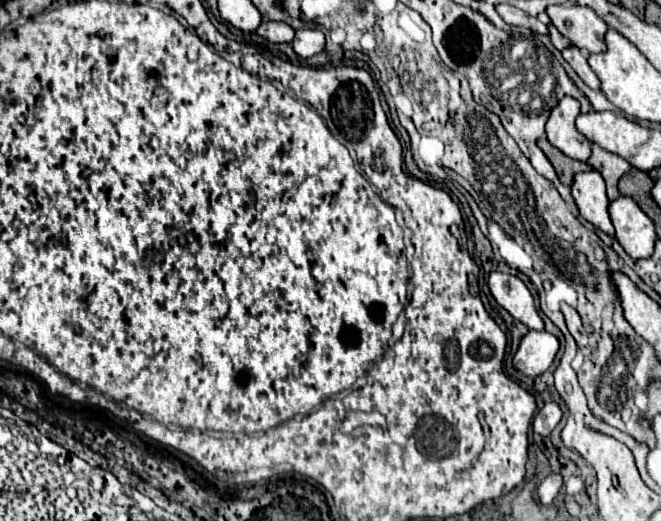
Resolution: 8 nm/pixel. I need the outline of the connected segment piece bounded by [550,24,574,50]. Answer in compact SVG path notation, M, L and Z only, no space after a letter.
M550 24L550 40L554 42L554 46L558 48L558 50L564 50L564 48L574 48L574 44L568 40L568 38L564 38L552 24Z

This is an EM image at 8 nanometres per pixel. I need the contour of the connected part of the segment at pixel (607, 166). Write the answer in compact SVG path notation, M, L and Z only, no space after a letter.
M598 144L592 146L592 156L590 156L588 164L602 174L602 178L604 178L604 182L608 186L608 198L616 200L620 196L620 192L618 192L618 180L626 172L630 172L632 166L626 160L622 160L620 156L614 156L612 152L606 152Z

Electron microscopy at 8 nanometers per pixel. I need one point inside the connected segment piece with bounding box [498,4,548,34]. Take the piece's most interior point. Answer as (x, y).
(512, 15)

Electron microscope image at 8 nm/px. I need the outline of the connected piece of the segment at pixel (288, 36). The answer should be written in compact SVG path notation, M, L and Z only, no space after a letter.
M262 22L256 32L270 42L290 42L294 38L294 30L286 22Z

